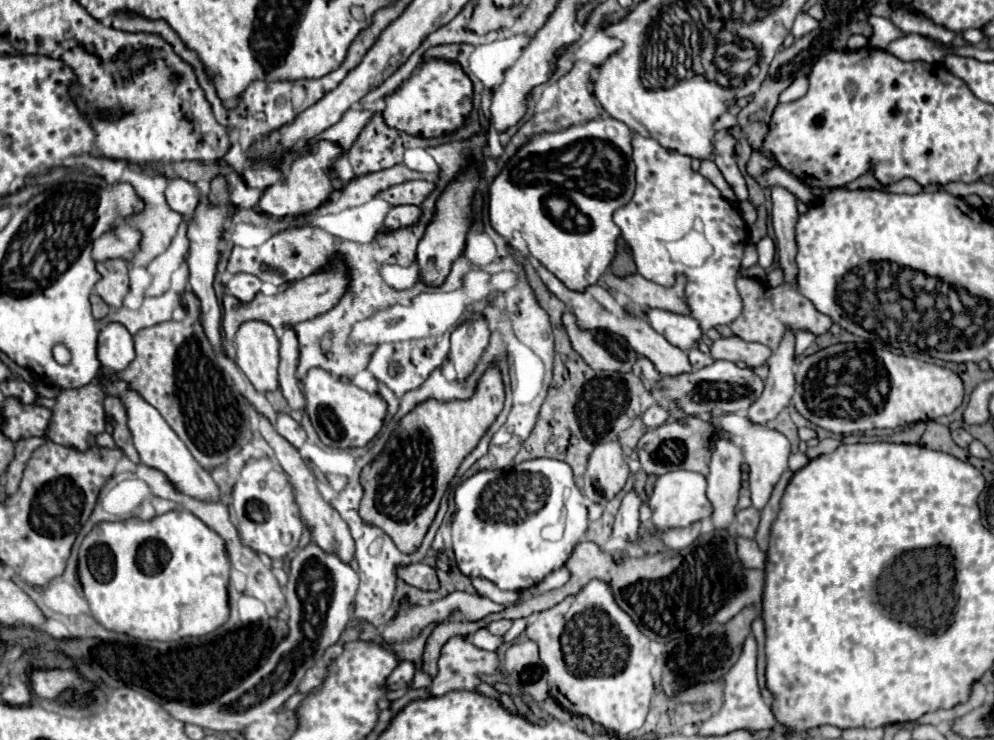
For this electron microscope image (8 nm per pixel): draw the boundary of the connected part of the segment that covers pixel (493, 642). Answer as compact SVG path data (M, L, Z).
M480 628L474 636L470 636L470 642L476 646L476 648L482 648L482 650L498 650L502 646L502 638L498 636L492 636L486 628Z

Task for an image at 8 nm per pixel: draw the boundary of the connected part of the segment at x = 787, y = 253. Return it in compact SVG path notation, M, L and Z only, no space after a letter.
M782 186L772 188L772 224L778 240L778 258L784 270L784 282L796 282L796 196Z

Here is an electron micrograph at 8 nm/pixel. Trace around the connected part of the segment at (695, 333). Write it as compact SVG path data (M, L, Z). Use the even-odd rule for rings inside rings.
M650 310L646 318L658 334L662 334L670 344L678 346L680 350L692 350L696 342L702 340L702 328L690 316L676 316L664 310Z

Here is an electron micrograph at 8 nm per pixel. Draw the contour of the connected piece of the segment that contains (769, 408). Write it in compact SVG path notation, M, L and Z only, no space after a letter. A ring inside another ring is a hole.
M788 332L768 360L768 380L762 396L748 408L746 416L754 424L768 424L784 410L794 394L794 334Z

